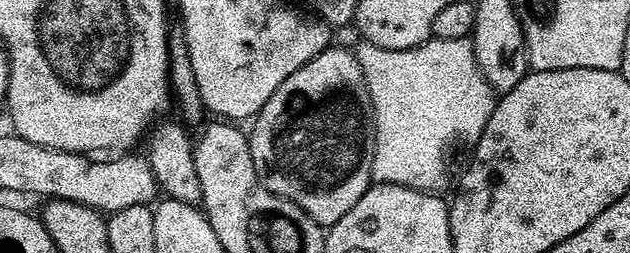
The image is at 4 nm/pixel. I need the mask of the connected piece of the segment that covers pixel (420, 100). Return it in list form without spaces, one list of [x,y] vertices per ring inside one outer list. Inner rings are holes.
[[[430,38],[407,50],[383,50],[362,39],[356,43],[377,129],[374,181],[440,193],[449,180],[449,147],[476,142],[493,113],[495,93],[479,70],[472,39]]]

